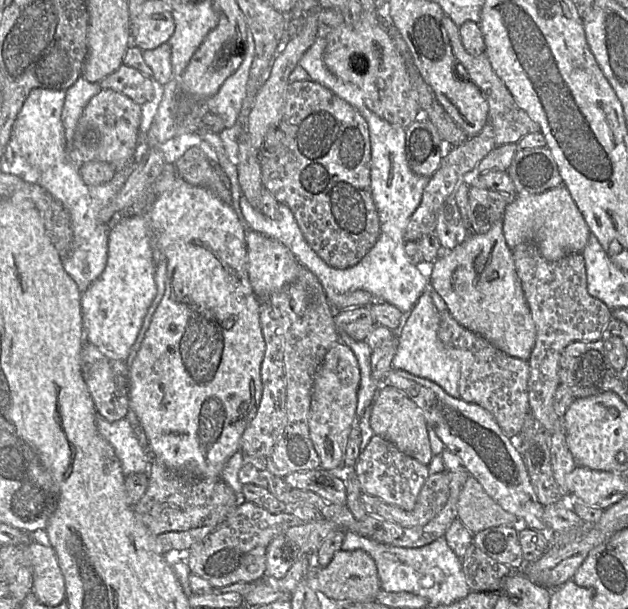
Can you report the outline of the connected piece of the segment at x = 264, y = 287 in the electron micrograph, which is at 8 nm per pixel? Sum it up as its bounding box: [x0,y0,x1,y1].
[245,230,302,297]

